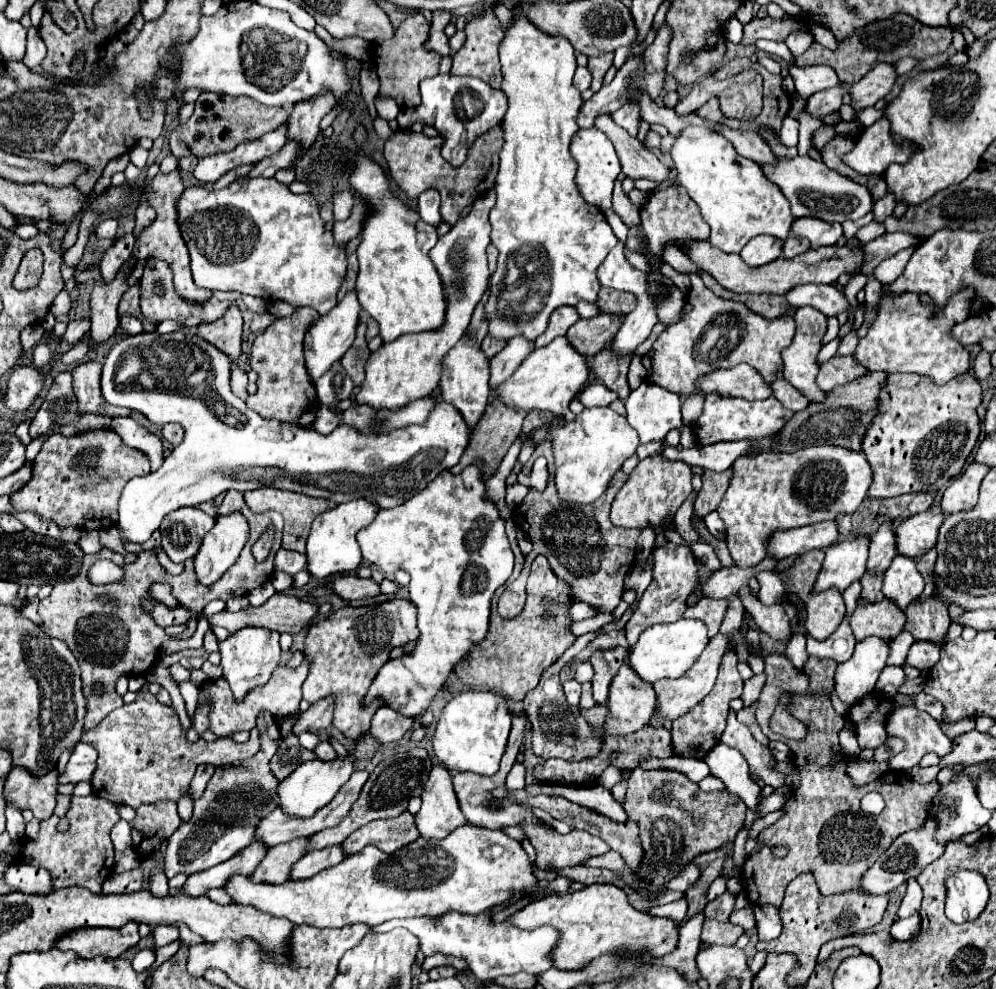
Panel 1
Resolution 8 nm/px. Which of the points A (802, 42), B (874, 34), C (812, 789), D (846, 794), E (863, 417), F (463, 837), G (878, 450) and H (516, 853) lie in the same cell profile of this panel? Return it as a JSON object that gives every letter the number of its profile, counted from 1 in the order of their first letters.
{"A":1,"B":2,"C":3,"D":3,"E":4,"F":5,"G":6,"H":5}

